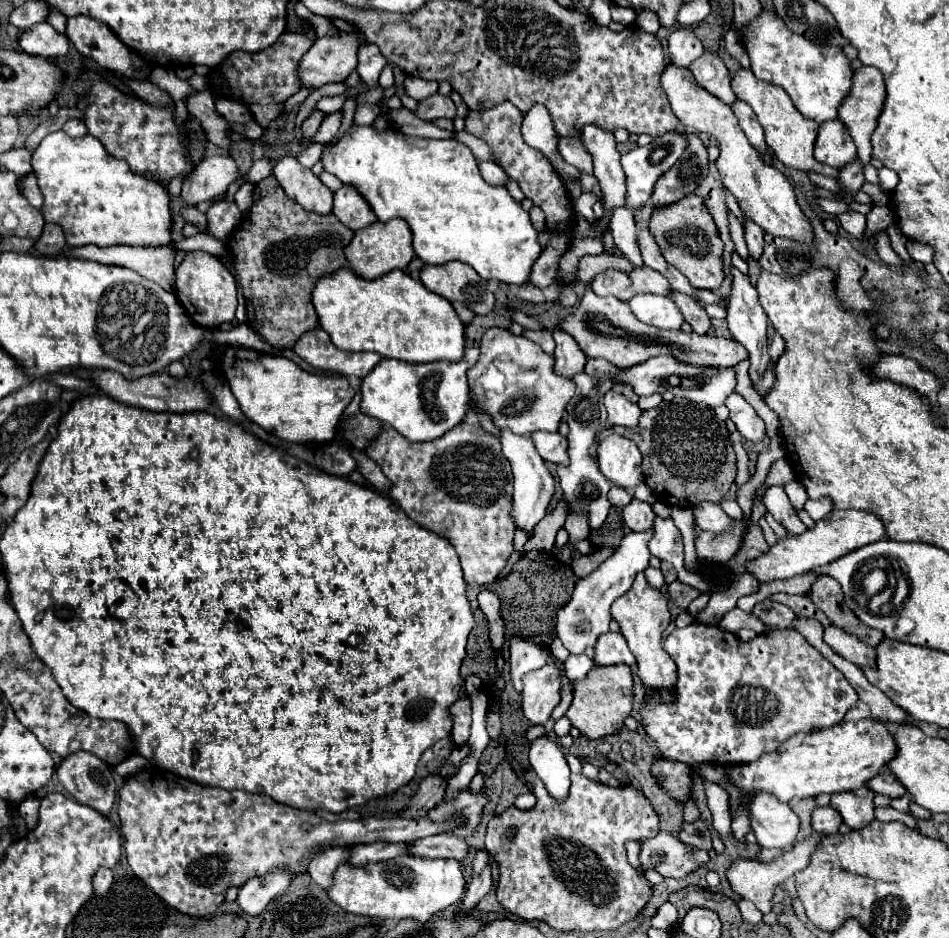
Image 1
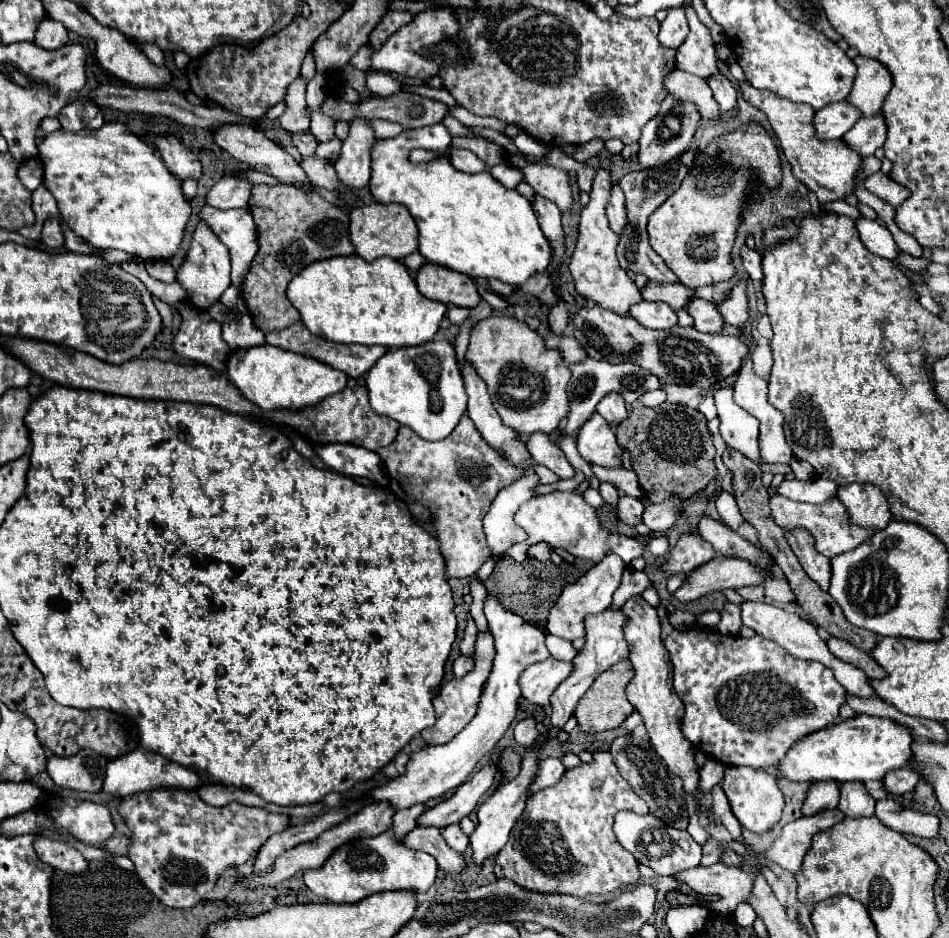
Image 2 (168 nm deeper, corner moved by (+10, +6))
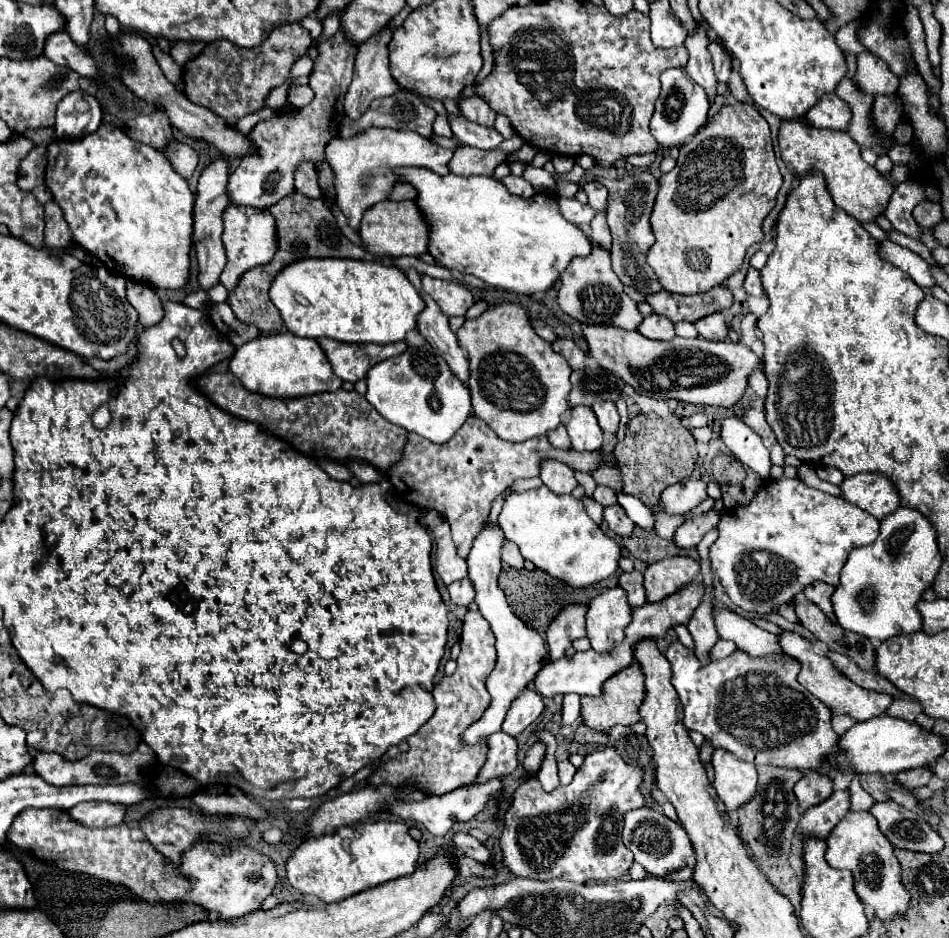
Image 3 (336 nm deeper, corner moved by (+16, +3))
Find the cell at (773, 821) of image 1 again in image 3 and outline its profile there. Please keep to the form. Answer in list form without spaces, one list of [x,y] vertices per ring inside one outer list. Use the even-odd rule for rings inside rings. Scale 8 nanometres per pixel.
[[[714,749],[712,757],[714,765],[714,789],[720,801],[726,805],[726,811],[738,811],[742,805],[750,803],[756,795],[756,779],[758,773],[754,765],[748,765],[732,753],[724,753]]]

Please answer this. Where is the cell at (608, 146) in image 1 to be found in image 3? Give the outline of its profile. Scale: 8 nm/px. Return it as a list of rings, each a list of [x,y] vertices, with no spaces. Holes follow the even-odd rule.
[[[590,241],[590,243],[592,243],[590,255],[574,257],[568,269],[560,275],[560,281],[562,281],[562,287],[558,291],[560,309],[566,311],[570,317],[574,317],[580,323],[588,323],[588,325],[604,323],[604,325],[616,325],[628,331],[636,331],[636,327],[640,325],[644,317],[636,309],[636,303],[624,293],[622,281],[612,271],[610,253],[602,249],[596,241]]]

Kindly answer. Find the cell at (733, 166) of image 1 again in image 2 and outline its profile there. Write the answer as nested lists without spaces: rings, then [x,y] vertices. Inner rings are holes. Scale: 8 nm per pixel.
[[[674,70],[672,74],[668,74],[664,78],[664,86],[672,96],[694,102],[706,120],[716,118],[720,114],[718,104],[712,96],[712,90],[704,78],[698,78],[694,74],[682,72],[682,70]]]

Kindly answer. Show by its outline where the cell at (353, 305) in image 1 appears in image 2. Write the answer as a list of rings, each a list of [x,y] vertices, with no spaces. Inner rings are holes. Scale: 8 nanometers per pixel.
[[[352,254],[312,262],[306,266],[306,270],[298,272],[290,280],[286,296],[298,310],[302,324],[306,324],[314,336],[342,344],[382,344],[388,348],[418,346],[434,338],[438,332],[438,322],[446,314],[446,306],[420,294],[414,278],[408,274],[408,268],[394,258],[378,258],[374,262],[366,262],[364,258]]]

